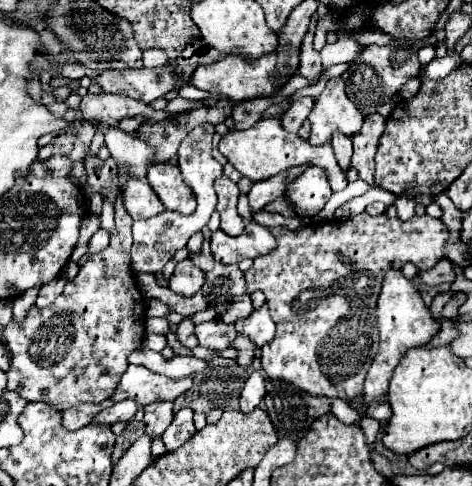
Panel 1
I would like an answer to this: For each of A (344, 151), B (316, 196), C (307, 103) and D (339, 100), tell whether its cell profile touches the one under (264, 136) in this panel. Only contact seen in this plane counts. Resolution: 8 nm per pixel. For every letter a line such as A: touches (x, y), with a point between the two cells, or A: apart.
A: touches (335, 157)
B: touches (326, 173)
C: touches (284, 128)
D: touches (317, 144)

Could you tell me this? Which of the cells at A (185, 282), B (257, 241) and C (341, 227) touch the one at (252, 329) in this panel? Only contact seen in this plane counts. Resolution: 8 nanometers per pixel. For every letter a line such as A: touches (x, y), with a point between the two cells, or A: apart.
A: apart
B: apart
C: touches (272, 321)

